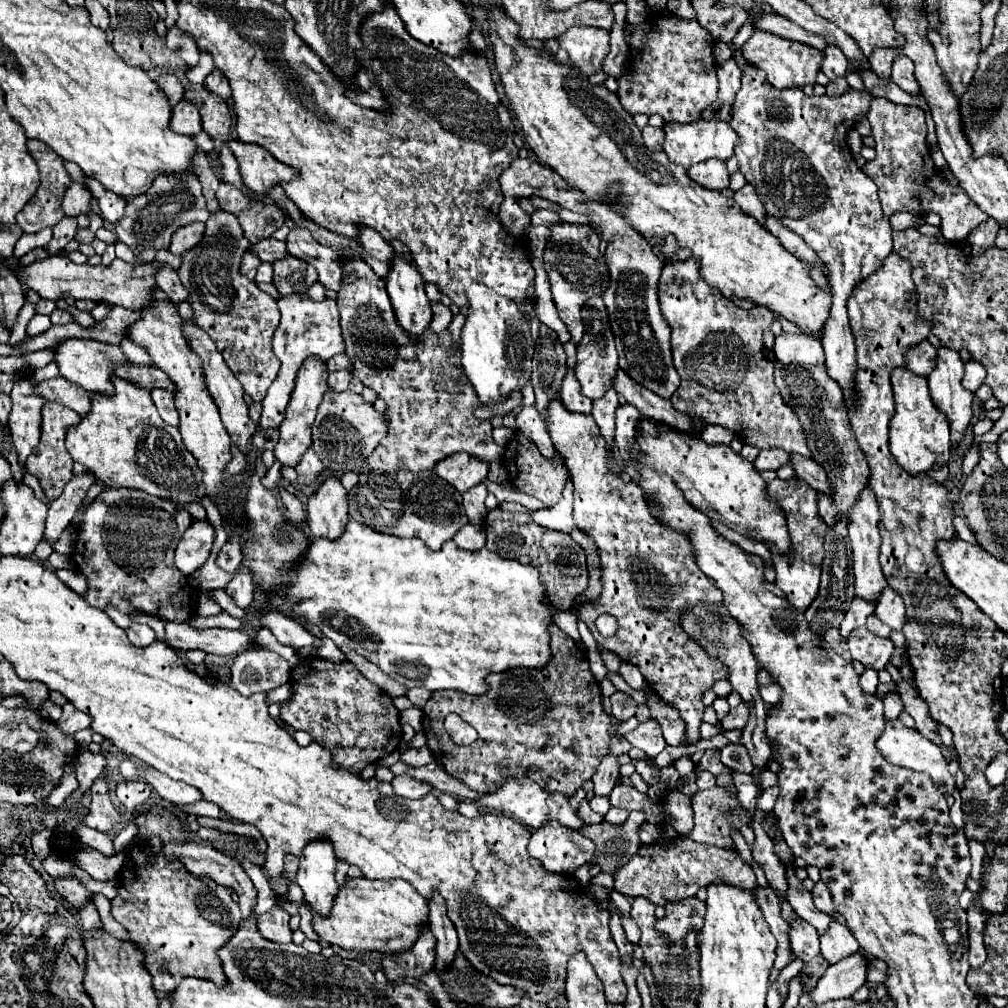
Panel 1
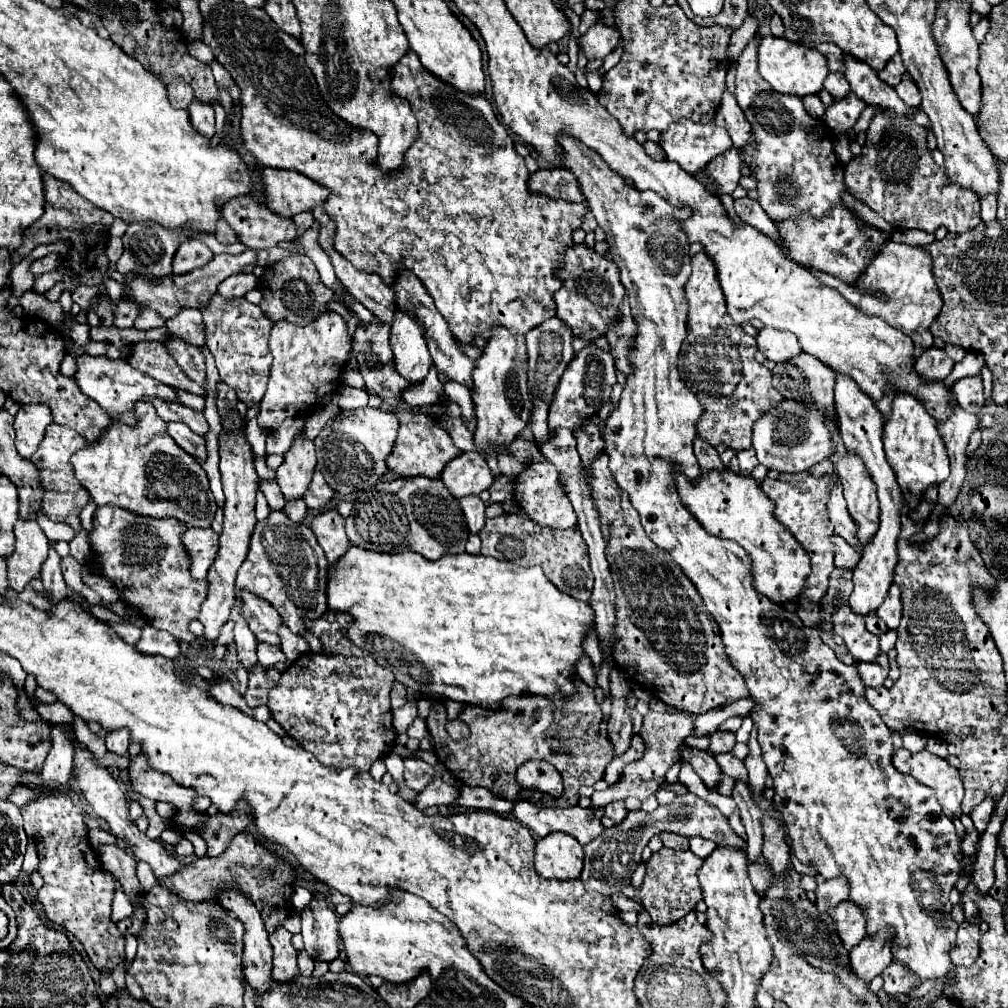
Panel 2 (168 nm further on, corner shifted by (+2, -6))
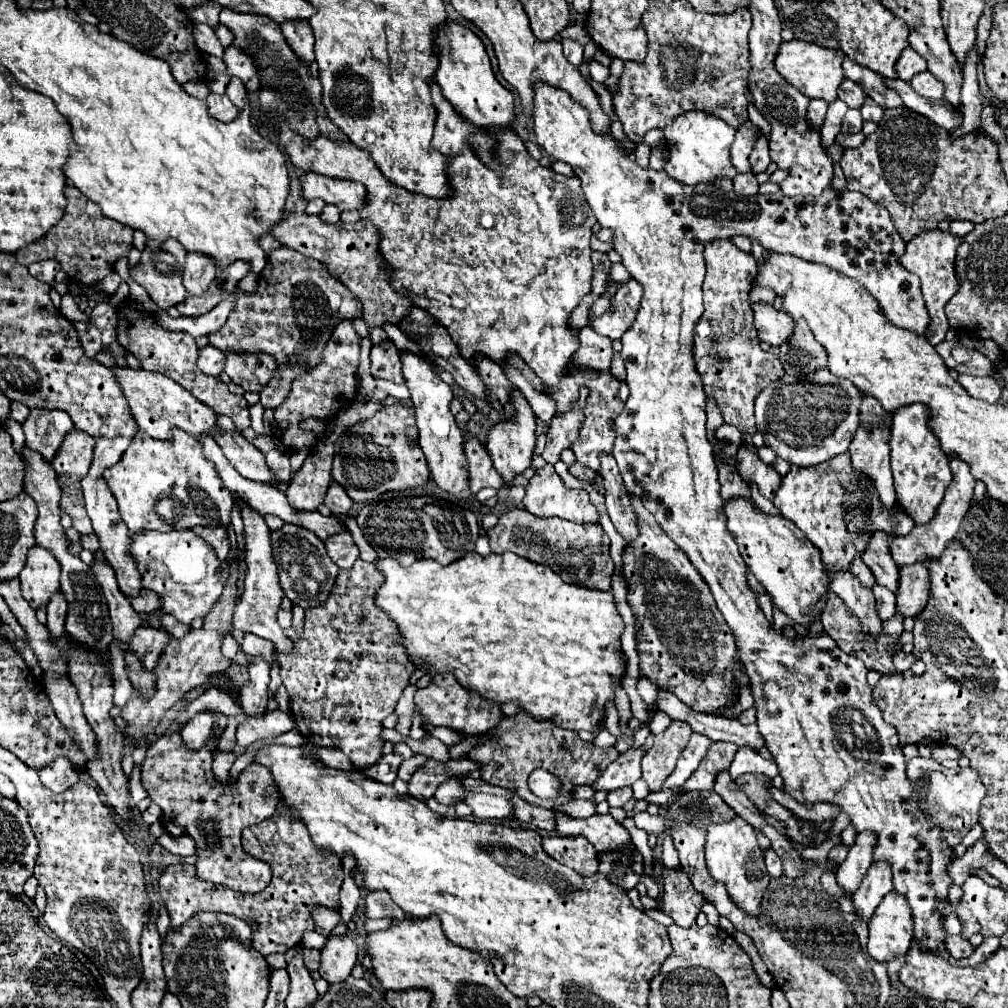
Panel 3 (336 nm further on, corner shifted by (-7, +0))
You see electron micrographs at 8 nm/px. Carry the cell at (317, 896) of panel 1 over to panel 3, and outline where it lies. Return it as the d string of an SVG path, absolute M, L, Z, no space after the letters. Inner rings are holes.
M330 935L320 953L320 975L328 983L338 983L350 975L358 949L350 935Z

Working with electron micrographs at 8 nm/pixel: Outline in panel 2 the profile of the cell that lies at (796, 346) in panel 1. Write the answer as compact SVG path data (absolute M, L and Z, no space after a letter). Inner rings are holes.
M761 327L757 331L757 347L773 363L793 359L801 353L799 341L793 333L783 329L769 329L769 327Z

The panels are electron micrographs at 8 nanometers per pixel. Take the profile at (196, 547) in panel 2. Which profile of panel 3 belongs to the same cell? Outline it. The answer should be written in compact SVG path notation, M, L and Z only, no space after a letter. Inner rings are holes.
M218 525L218 527L194 527L192 529L198 537L202 537L208 545L212 545L212 549L216 551L220 561L226 561L228 553L230 553L230 541L228 541L228 533L226 527Z

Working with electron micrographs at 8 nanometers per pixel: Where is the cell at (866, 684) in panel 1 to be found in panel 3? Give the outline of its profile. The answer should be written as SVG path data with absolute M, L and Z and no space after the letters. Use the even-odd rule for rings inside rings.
M898 651L898 653L892 657L892 663L894 663L894 667L896 667L896 671L898 671L898 673L906 671L914 661L916 661L916 659L914 659L914 655L904 653L904 651Z

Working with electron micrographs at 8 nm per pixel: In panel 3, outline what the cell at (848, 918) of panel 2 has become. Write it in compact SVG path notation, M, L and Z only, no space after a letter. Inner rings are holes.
M880 863L878 867L872 865L870 871L866 873L866 879L862 881L860 891L856 891L852 895L856 917L864 923L870 923L876 907L882 903L882 899L888 891L892 891L890 867L886 867L884 863Z

